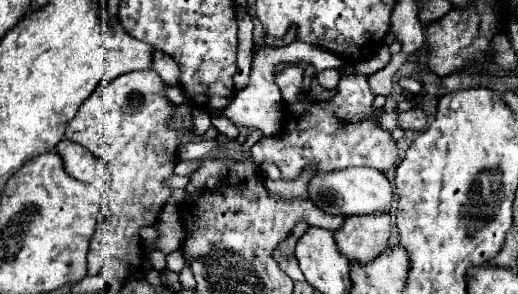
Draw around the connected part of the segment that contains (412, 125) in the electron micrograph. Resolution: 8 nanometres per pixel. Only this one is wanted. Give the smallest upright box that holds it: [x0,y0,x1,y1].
[398,108,428,132]

